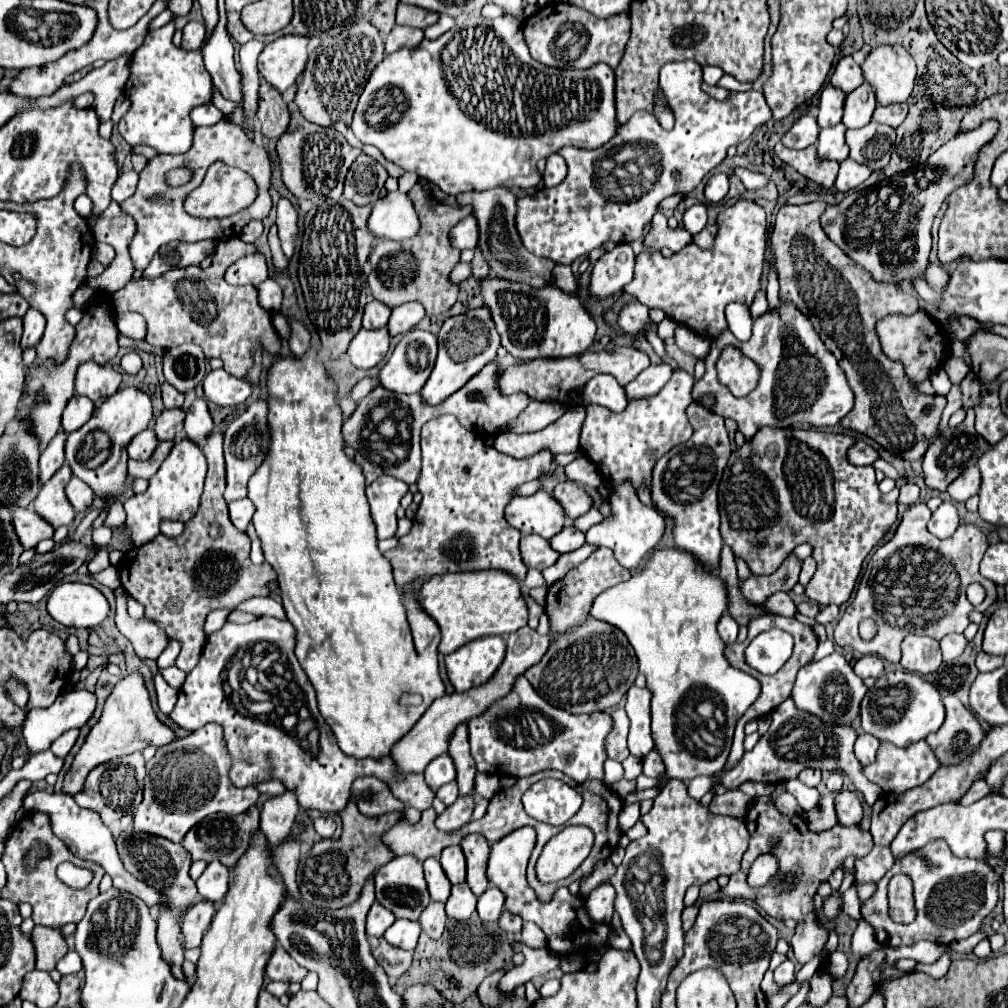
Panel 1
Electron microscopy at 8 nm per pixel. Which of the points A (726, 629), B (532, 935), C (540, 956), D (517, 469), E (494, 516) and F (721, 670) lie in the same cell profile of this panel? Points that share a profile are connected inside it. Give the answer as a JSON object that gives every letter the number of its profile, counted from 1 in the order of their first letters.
{"A":1,"B":2,"C":3,"D":4,"E":4,"F":5}

